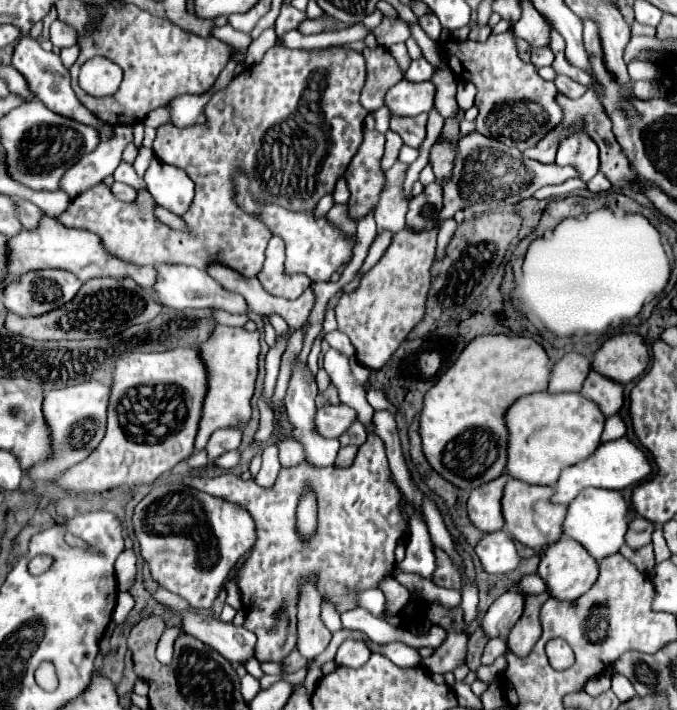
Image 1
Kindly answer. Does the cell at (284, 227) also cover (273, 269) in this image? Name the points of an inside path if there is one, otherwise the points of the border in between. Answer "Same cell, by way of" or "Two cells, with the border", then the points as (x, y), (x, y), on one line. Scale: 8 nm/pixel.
Two cells, with the border (272, 236), (281, 237), (285, 242), (285, 275), (297, 276), (298, 274), (305, 274), (312, 279), (313, 283)

